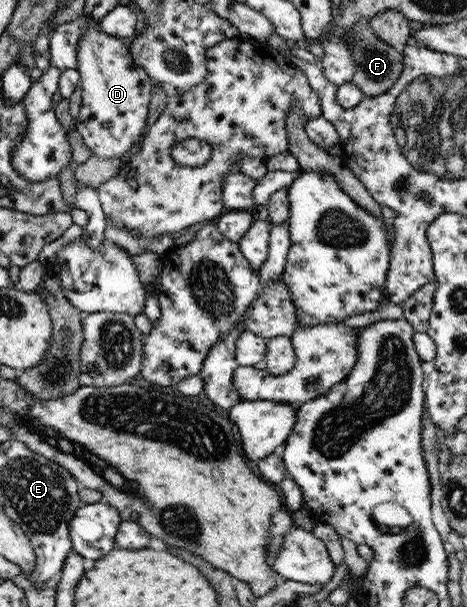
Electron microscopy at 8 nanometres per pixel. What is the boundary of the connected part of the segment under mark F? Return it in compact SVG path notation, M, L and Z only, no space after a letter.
M365 20L356 23L354 28L349 33L345 33L345 35L347 35L345 41L351 47L353 62L357 65L357 70L355 70L351 82L361 89L365 98L379 96L387 92L393 86L393 83L397 81L401 71L403 71L404 54L399 50L395 50L395 48L391 48L389 44L385 44L381 38L374 34L370 28L370 22L365 22Z

